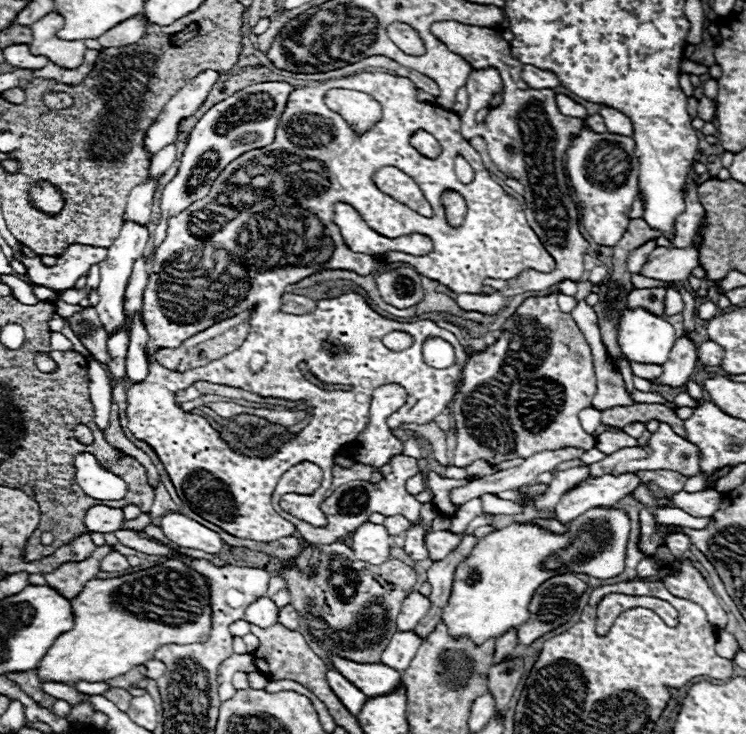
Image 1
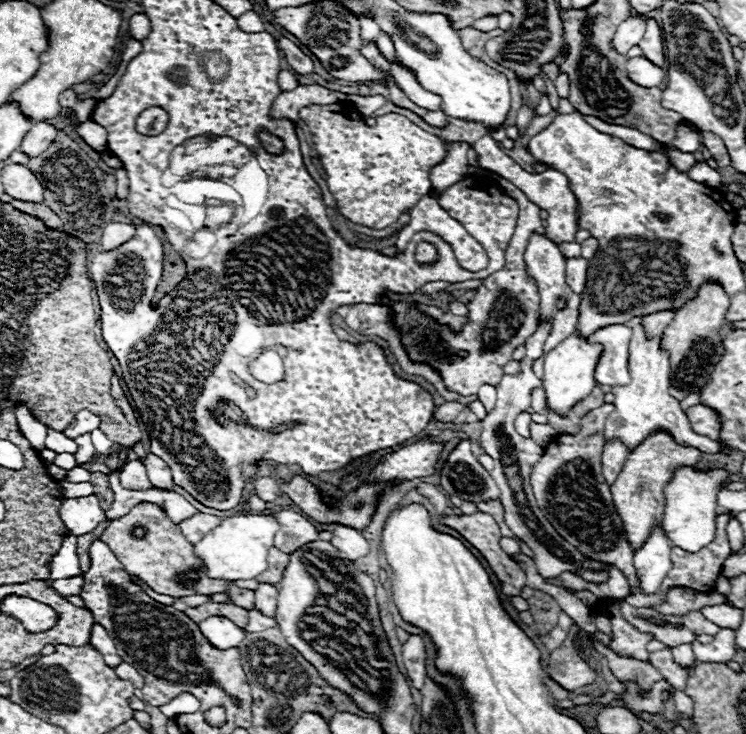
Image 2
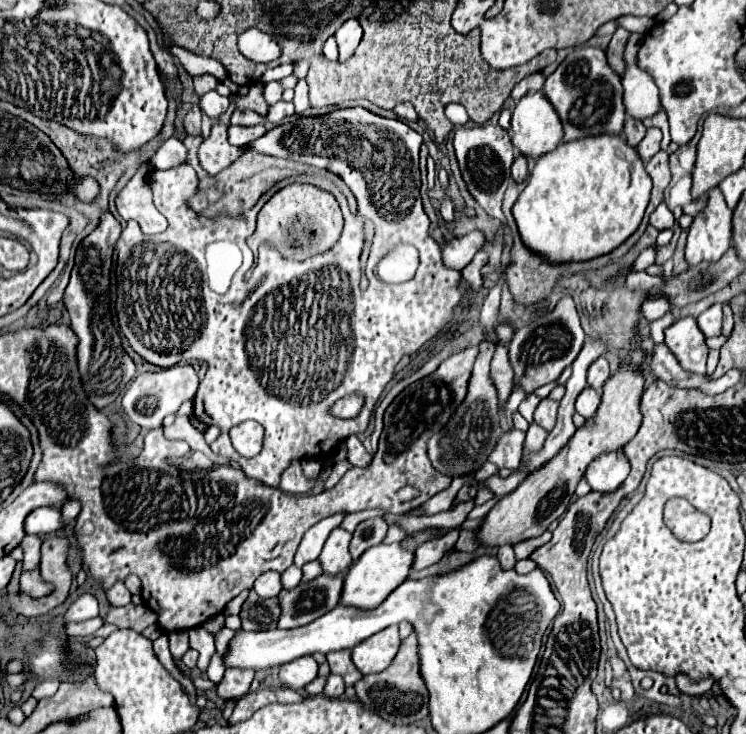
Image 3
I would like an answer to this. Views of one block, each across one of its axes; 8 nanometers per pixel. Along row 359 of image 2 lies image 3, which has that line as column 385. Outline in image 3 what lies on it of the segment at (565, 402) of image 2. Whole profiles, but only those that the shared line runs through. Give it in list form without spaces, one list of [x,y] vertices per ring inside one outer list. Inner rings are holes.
[[[378,544],[378,546],[372,546],[370,550],[366,550],[350,566],[348,574],[344,576],[340,604],[354,606],[354,608],[360,608],[360,610],[378,608],[386,600],[386,594],[390,594],[390,590],[394,590],[394,586],[400,586],[408,578],[412,560],[414,560],[414,554],[404,550],[404,548],[400,548],[400,544]]]

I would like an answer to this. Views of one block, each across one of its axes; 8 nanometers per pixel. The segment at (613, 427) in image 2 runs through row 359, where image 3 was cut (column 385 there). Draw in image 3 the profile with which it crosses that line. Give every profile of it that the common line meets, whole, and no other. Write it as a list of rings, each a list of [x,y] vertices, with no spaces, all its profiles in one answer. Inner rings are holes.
[[[388,626],[382,632],[366,638],[352,648],[352,662],[364,674],[376,674],[390,666],[392,658],[400,648],[398,626]]]

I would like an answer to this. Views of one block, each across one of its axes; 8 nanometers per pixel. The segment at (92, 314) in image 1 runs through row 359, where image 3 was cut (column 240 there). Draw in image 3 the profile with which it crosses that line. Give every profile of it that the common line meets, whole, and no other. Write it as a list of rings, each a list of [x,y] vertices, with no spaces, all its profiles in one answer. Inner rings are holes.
[[[260,84],[252,86],[252,88],[248,90],[248,94],[246,94],[246,96],[232,94],[230,98],[232,98],[232,102],[236,104],[236,108],[238,108],[238,110],[256,110],[256,112],[258,112],[258,114],[262,114],[262,116],[266,116],[266,112],[268,112],[268,104],[266,104],[266,100],[262,98]]]

